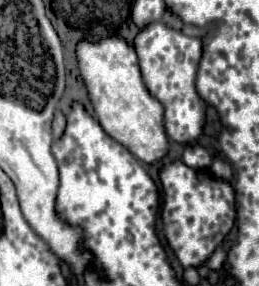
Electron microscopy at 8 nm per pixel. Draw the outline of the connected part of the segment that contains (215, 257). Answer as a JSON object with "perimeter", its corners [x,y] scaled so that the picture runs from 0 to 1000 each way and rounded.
{"perimeter":[[[846,860],[846,867],[815,888],[815,902],[807,902],[807,937],[815,937],[815,944],[846,944],[846,937],[861,930],[869,902],[876,902],[876,874],[869,874],[861,860]]]}

